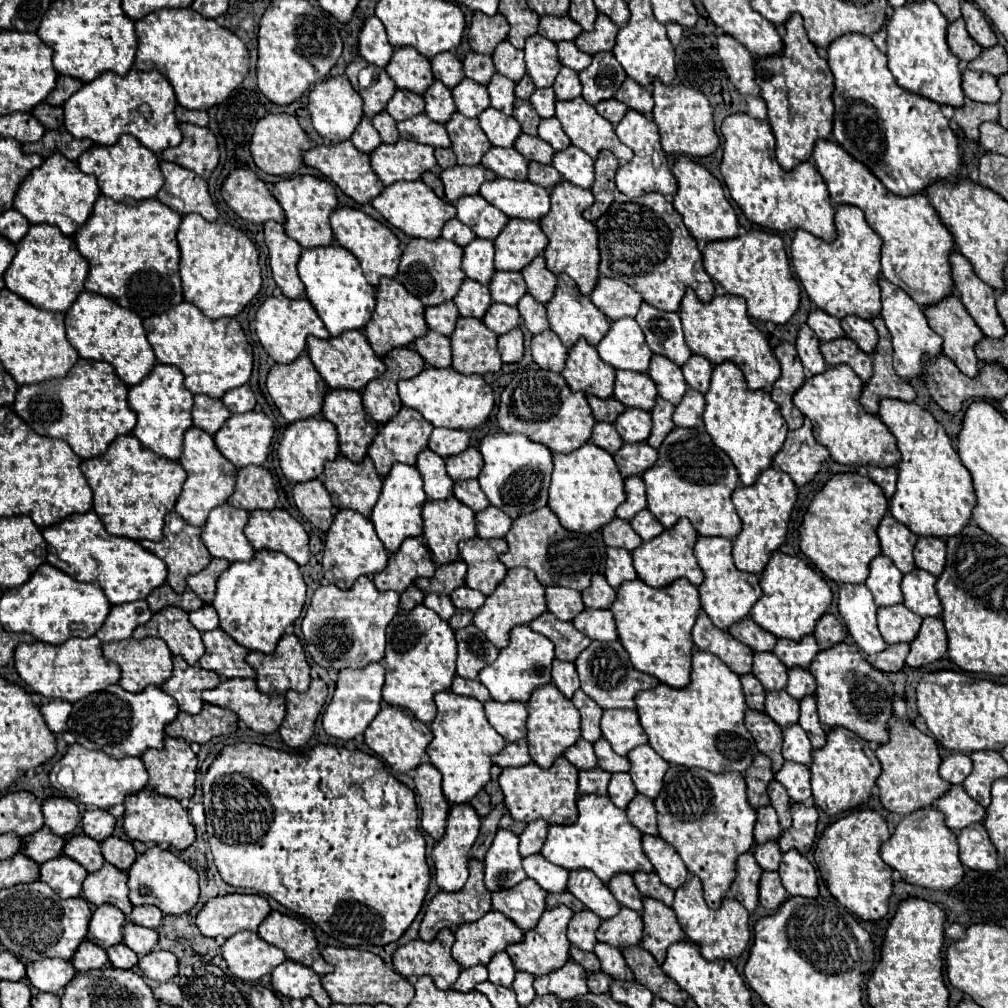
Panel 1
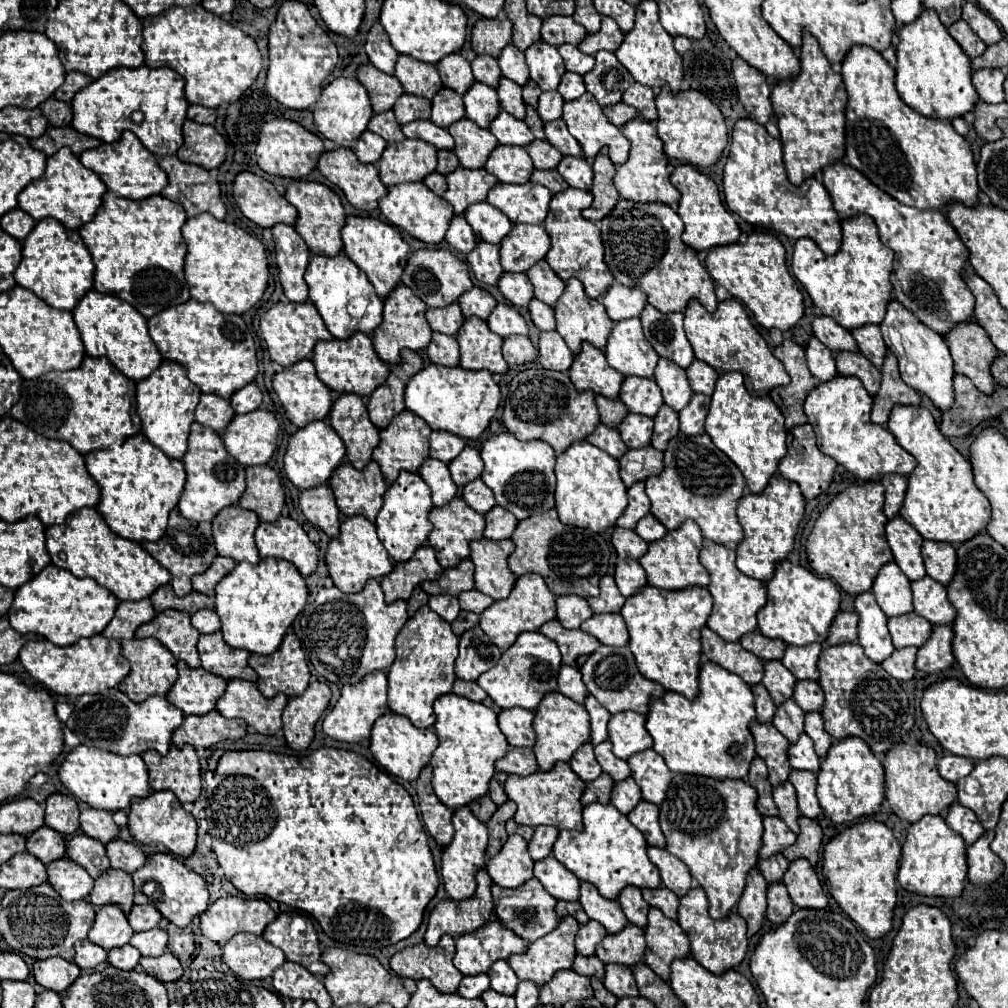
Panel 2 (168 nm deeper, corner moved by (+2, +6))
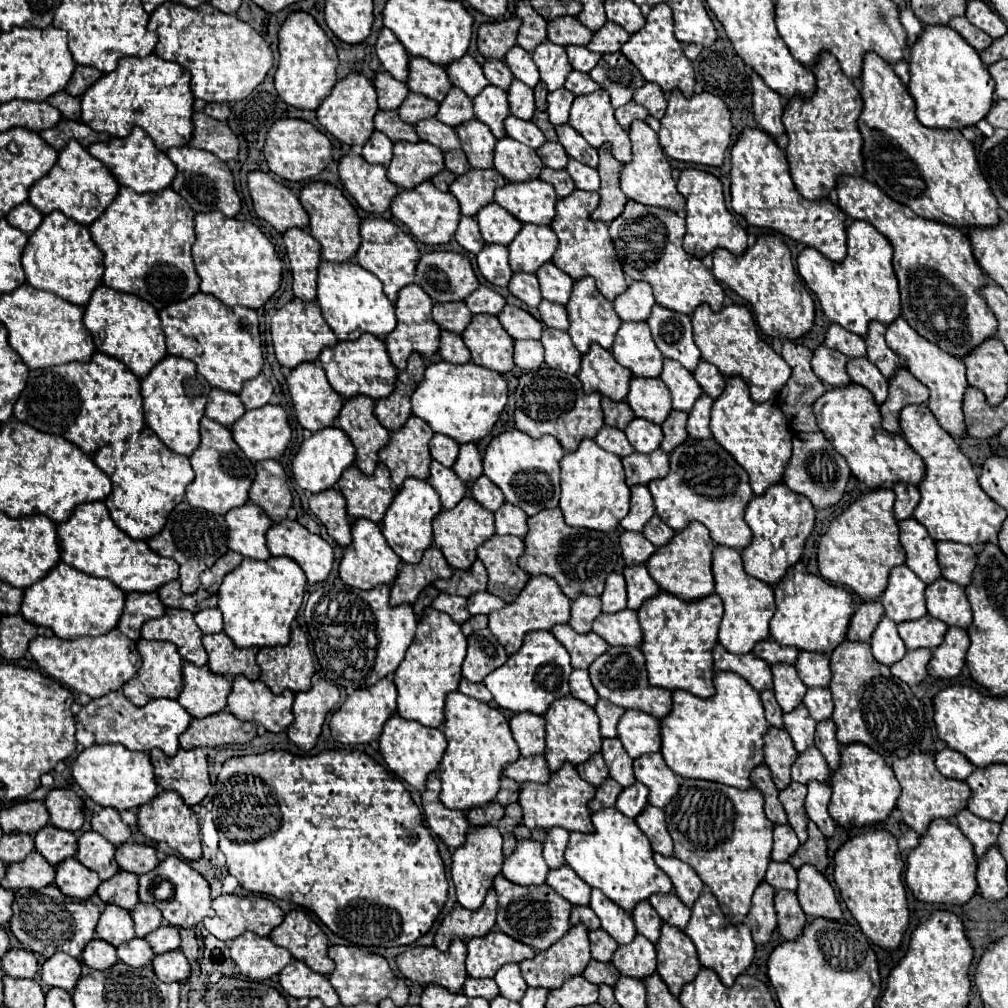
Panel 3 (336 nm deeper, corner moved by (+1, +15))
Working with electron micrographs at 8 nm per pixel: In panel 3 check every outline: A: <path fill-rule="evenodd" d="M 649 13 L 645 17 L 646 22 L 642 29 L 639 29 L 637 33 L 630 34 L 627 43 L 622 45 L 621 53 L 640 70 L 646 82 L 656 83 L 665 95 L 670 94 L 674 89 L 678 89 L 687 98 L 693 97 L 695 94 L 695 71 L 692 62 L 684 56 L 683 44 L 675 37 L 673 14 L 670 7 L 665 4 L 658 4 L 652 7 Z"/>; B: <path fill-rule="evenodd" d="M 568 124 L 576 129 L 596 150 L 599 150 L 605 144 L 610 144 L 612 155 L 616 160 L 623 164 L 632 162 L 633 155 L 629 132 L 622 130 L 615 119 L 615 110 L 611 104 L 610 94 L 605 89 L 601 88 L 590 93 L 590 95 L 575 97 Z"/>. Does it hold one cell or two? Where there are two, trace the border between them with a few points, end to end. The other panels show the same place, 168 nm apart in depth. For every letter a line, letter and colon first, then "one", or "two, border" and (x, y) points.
A: one
B: one

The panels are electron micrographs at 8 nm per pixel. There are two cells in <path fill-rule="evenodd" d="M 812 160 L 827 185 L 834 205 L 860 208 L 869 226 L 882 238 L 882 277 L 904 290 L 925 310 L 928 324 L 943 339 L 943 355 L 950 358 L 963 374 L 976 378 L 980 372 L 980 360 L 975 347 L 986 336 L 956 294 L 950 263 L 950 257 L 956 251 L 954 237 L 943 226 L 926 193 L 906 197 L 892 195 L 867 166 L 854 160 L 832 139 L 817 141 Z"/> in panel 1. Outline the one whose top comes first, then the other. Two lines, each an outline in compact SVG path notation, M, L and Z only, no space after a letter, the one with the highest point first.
M832 139L817 141L817 145L813 149L812 160L817 167L817 171L823 177L825 185L827 185L834 205L860 208L865 214L869 226L882 238L881 275L885 280L888 280L888 283L904 290L924 310L930 310L942 303L942 300L956 294L950 263L950 257L956 251L954 237L952 232L949 232L943 226L937 210L930 204L926 193L906 197L892 195L892 192L883 187L883 183L876 179L876 176L871 173L867 166L854 160L851 155L848 155L848 152L843 151L843 148L840 148L839 144L836 144Z
M951 295L948 299L942 300L942 303L939 303L936 307L925 310L924 313L928 324L943 339L943 355L950 358L957 365L957 368L961 369L963 374L976 378L980 372L980 360L978 360L978 356L976 355L975 347L986 336L977 327L977 324L975 324L970 314L967 313L958 295Z

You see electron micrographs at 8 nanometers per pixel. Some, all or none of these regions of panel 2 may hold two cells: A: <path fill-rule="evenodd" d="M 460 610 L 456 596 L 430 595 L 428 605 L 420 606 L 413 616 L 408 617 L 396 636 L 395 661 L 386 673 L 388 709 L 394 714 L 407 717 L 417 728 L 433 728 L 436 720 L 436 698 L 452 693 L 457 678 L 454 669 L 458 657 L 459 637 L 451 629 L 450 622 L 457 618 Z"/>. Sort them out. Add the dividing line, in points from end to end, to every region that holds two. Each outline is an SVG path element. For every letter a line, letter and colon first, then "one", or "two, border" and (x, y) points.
A: two, border (428, 605), (429, 608), (449, 623)

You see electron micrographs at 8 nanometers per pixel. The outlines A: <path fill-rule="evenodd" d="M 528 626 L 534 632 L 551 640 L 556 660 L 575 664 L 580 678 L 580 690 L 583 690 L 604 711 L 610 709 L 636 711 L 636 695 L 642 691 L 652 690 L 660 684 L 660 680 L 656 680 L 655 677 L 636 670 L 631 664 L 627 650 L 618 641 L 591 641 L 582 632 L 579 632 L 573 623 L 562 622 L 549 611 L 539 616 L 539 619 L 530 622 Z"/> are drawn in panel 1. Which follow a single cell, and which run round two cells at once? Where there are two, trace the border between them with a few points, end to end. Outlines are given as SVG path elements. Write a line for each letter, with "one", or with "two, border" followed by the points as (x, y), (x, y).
A: two, border (591, 641), (582, 652), (574, 663)

